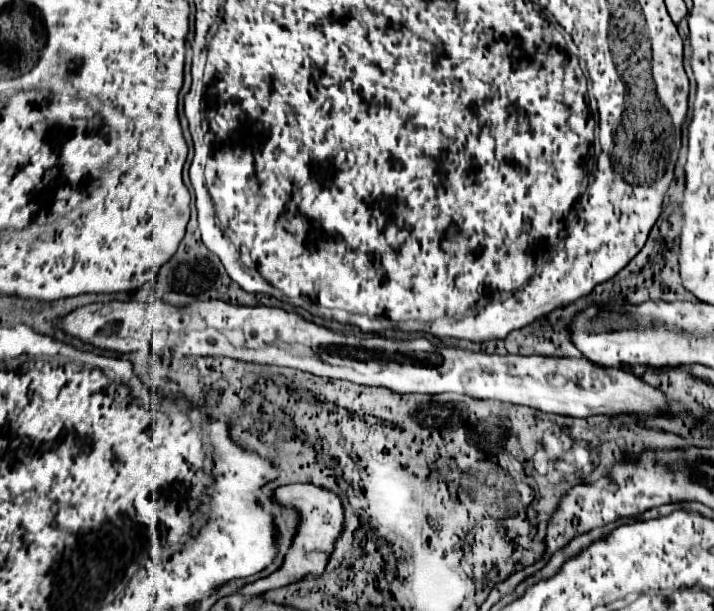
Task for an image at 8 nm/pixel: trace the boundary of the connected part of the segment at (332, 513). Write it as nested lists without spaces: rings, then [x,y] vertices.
[[[290,484],[290,486],[278,488],[274,498],[276,502],[282,502],[282,504],[294,504],[302,514],[302,526],[294,538],[294,544],[286,554],[282,568],[268,578],[308,578],[308,576],[320,578],[326,570],[326,562],[332,556],[346,522],[340,496],[328,488],[314,486],[314,484]]]

